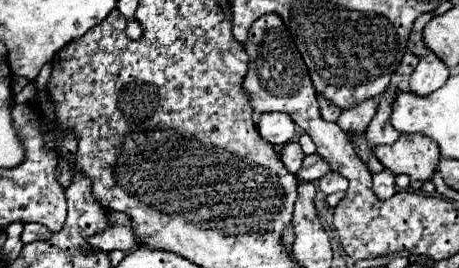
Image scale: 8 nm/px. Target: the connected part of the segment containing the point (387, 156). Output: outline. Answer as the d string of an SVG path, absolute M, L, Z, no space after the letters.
M402 134L392 146L376 146L374 156L394 174L408 174L412 180L430 180L438 160L438 144L424 134Z

